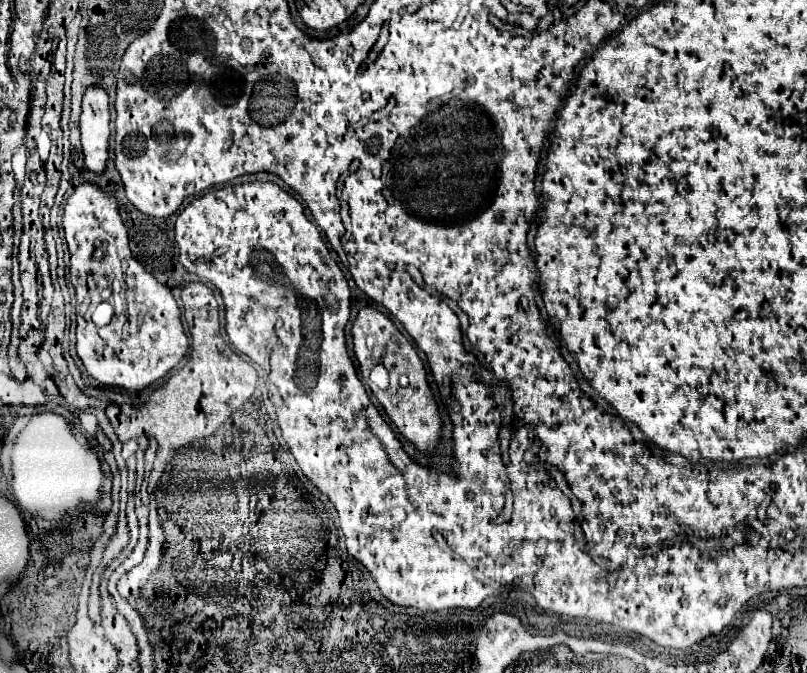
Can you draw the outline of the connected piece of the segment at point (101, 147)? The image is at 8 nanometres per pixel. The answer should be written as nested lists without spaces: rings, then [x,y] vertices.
[[[90,85],[82,97],[80,133],[84,149],[84,167],[96,175],[102,175],[106,171],[108,137],[110,137],[108,111],[110,111],[108,91],[102,85]]]

